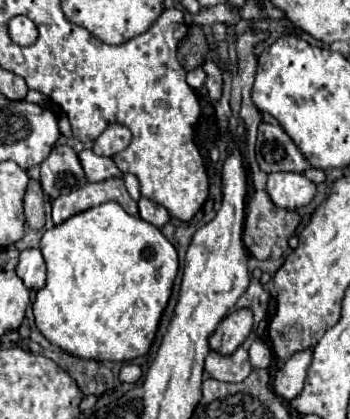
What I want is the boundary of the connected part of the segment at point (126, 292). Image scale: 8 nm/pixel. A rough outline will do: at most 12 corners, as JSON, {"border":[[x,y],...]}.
{"border":[[117,201],[41,237],[37,329],[81,359],[149,351],[177,251]]}

